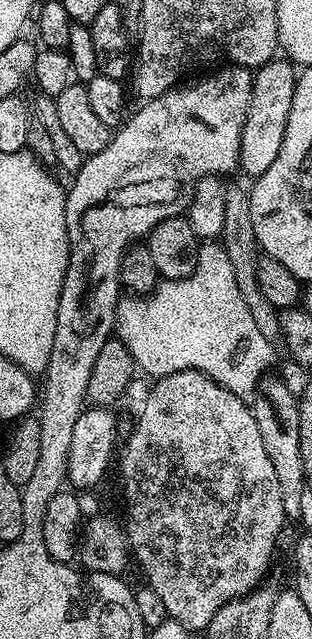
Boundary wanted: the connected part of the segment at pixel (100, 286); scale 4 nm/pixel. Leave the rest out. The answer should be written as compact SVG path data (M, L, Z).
M224 66L216 71L220 70L189 88L177 86L158 98L143 101L139 105L141 108L137 112L135 109L123 128L113 135L106 150L87 157L84 165L71 177L72 188L70 184L64 202L68 222L68 266L64 269L64 285L60 303L56 306L56 333L46 369L48 385L45 388L43 385L42 403L38 408L41 454L37 469L22 486L25 529L42 528L48 502L65 487L74 424L89 403L90 376L94 374L94 364L102 354L102 346L113 339L116 331L116 312L122 299L120 271L125 254L168 218L184 216L196 196L197 184L204 176L224 178L227 172L237 171L244 123L251 110L254 72L239 66Z

